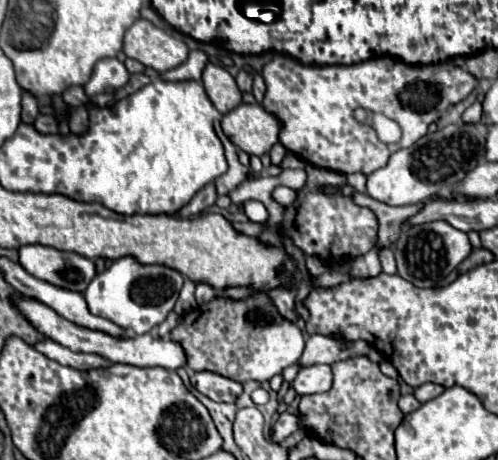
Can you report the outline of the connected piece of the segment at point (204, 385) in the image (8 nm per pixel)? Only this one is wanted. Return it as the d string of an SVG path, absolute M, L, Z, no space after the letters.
M188 371L192 385L206 397L210 397L212 401L218 403L234 403L240 395L242 395L242 385L238 381L226 379L218 373L210 373L210 371L202 371L202 373L194 373Z

